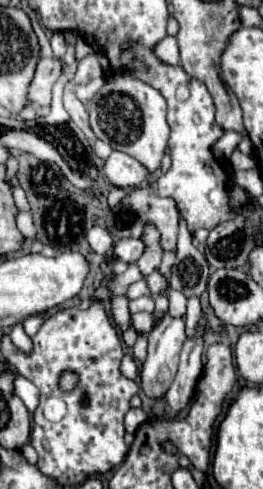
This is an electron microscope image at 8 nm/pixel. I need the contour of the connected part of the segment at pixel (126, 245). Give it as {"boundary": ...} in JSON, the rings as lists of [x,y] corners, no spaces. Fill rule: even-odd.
{"boundary":[[[124,238],[124,240],[118,240],[114,244],[114,254],[122,262],[138,262],[138,258],[142,256],[142,250],[146,250],[146,246],[144,246],[142,240]]]}

